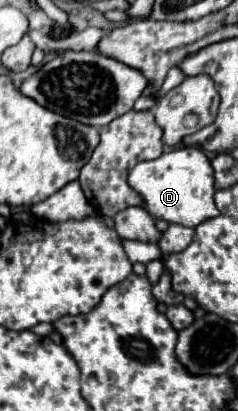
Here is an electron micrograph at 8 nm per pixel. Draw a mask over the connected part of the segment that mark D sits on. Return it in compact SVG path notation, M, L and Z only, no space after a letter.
M196 146L176 148L172 152L164 152L156 160L140 162L128 176L130 186L144 196L146 210L154 218L162 218L170 224L182 224L196 228L204 220L218 216L218 208L214 204L214 172L206 154Z

